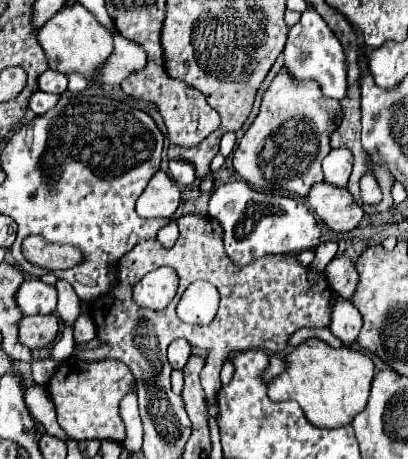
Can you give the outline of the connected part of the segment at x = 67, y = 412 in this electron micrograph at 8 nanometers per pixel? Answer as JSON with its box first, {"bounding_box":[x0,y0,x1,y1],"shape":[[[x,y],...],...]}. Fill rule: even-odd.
{"bounding_box":[46,359,134,441],"shape":[[[66,359],[60,363],[56,373],[46,383],[46,391],[56,407],[58,425],[76,441],[86,439],[110,439],[122,441],[126,437],[124,423],[118,415],[120,399],[134,387],[132,371],[116,361],[80,361],[80,359]]]}

